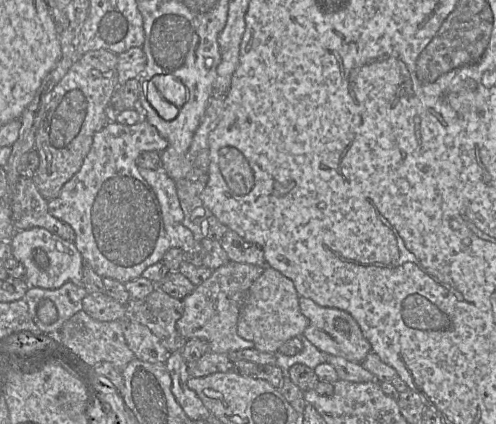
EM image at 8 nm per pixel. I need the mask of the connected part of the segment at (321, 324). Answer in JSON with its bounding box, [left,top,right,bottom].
[299,297,371,363]

